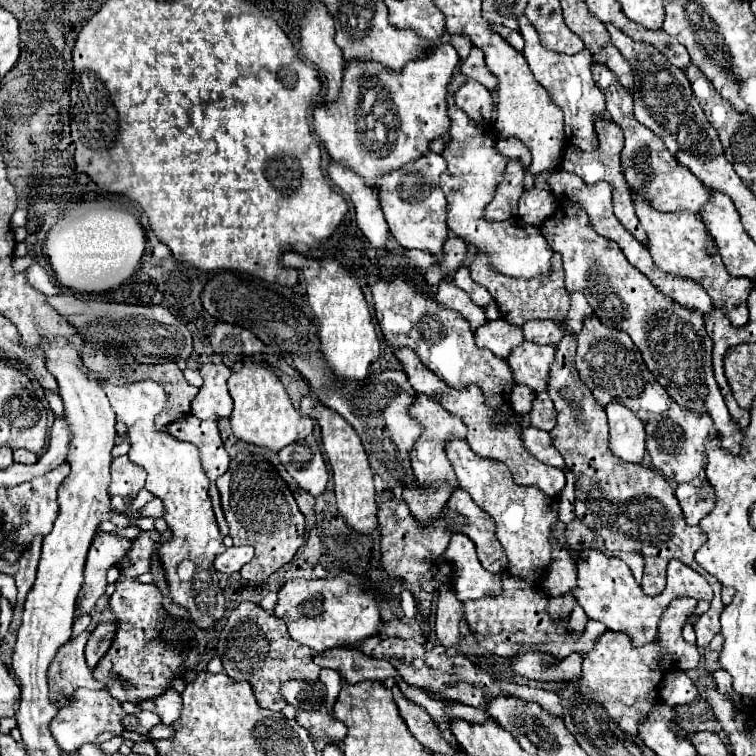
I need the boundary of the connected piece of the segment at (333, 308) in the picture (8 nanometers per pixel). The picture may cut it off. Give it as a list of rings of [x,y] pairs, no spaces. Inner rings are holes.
[[[296,252],[286,253],[283,265],[303,271],[307,297],[313,311],[313,323],[317,325],[321,355],[333,377],[339,381],[365,381],[369,377],[371,363],[379,359],[379,337],[375,333],[367,301],[355,277],[347,273],[339,261],[304,259],[302,254]]]

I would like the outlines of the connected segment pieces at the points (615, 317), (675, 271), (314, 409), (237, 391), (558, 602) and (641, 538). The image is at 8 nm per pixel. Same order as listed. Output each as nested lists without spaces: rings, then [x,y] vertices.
[[[559,207],[543,225],[549,247],[563,257],[565,287],[569,291],[585,293],[599,321],[607,327],[625,331],[635,347],[641,351],[647,369],[661,383],[669,397],[695,415],[709,415],[715,423],[721,449],[739,455],[741,453],[741,427],[725,409],[719,385],[713,375],[711,349],[713,341],[705,331],[701,313],[693,313],[673,299],[657,291],[645,275],[641,275],[623,255],[619,245],[593,231],[589,217],[583,209]]]
[[[635,201],[635,211],[637,211],[637,217],[639,217],[643,229],[647,231],[647,237],[649,237],[647,249],[649,249],[657,269],[661,269],[673,277],[681,277],[681,279],[699,283],[709,293],[713,305],[725,313],[725,317],[731,321],[733,327],[747,325],[747,321],[749,321],[747,295],[751,289],[751,281],[743,279],[743,277],[733,277],[725,269],[719,255],[709,257],[705,253],[705,245],[709,245],[709,241],[713,241],[713,239],[707,233],[703,221],[697,219],[695,213],[661,213],[661,211],[649,209],[649,205],[645,205],[645,201]]]
[[[311,397],[301,399],[301,413],[307,417],[317,419],[321,425],[321,435],[323,435],[323,447],[329,457],[331,469],[333,469],[333,479],[335,479],[335,497],[337,497],[337,511],[341,517],[347,521],[351,529],[357,533],[369,533],[377,527],[377,493],[373,485],[373,473],[367,461],[367,453],[363,449],[361,439],[357,437],[355,429],[347,425],[347,421],[333,413],[333,409],[313,401]]]
[[[243,365],[229,377],[229,393],[233,397],[233,413],[231,413],[231,429],[233,435],[245,443],[253,443],[257,447],[265,447],[271,451],[281,451],[283,447],[305,439],[313,433],[311,419],[303,417],[295,411],[283,383],[279,377],[261,365]]]
[[[559,595],[559,597],[551,597],[549,601],[549,613],[551,617],[569,617],[575,605],[575,597],[573,595]]]
[[[565,335],[561,339],[555,353],[551,383],[547,391],[557,411],[557,425],[549,431],[549,435],[555,449],[563,455],[565,465],[577,477],[577,519],[581,519],[589,529],[605,539],[607,551],[639,551],[645,557],[645,575],[641,587],[647,595],[657,595],[665,588],[667,555],[677,557],[679,561],[707,577],[715,597],[709,611],[701,615],[693,625],[697,633],[697,647],[705,649],[713,635],[719,631],[719,615],[725,607],[721,601],[721,583],[713,575],[707,575],[695,561],[695,551],[705,541],[705,535],[699,531],[699,527],[689,527],[685,523],[675,491],[665,477],[661,477],[655,469],[647,469],[643,465],[625,465],[625,461],[617,461],[617,457],[609,453],[609,429],[605,409],[597,405],[589,389],[579,379],[573,361],[575,347],[575,335]]]

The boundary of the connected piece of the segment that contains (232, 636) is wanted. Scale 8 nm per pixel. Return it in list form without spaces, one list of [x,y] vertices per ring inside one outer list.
[[[243,601],[231,611],[225,627],[219,633],[217,651],[223,661],[223,671],[235,679],[241,679],[241,677],[249,679],[253,685],[257,703],[269,711],[281,711],[287,705],[287,701],[281,695],[281,685],[285,681],[291,681],[291,679],[317,681],[321,671],[313,663],[315,651],[295,643],[289,637],[285,619],[265,611],[261,605],[251,601]]]

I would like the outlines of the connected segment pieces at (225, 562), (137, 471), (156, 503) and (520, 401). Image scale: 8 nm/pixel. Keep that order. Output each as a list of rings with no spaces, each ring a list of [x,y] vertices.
[[[245,545],[245,547],[229,547],[225,553],[221,553],[215,559],[215,569],[221,571],[221,573],[231,575],[231,573],[239,571],[251,559],[253,559],[253,549],[249,545]]]
[[[127,455],[117,457],[111,465],[111,487],[109,487],[109,495],[121,495],[123,499],[127,497],[135,497],[143,485],[145,485],[145,469],[141,469],[139,465],[131,463]]]
[[[155,497],[151,503],[147,503],[141,511],[127,511],[127,515],[141,515],[141,517],[163,517],[163,501],[159,497]]]
[[[515,385],[513,393],[511,393],[511,407],[515,413],[525,415],[531,409],[531,401],[533,401],[533,391],[529,391],[525,385]]]

